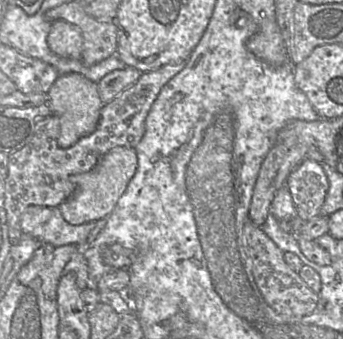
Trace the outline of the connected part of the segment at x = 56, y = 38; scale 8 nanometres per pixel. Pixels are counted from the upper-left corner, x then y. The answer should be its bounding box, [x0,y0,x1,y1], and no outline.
[47,20,83,60]

